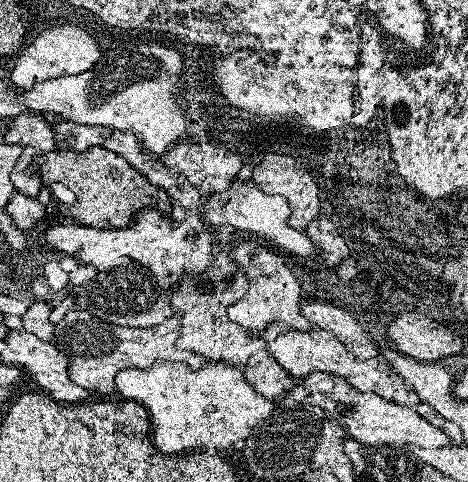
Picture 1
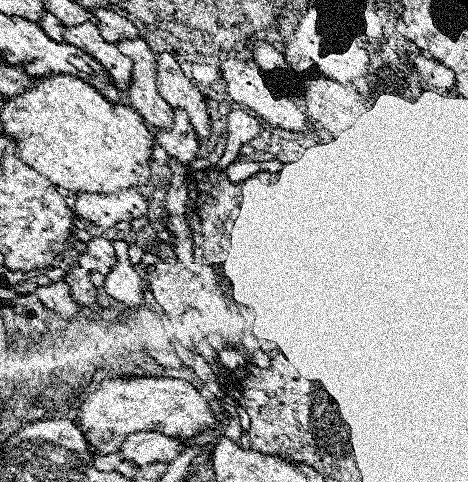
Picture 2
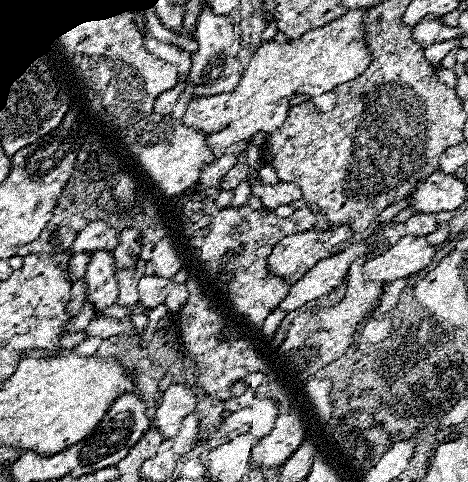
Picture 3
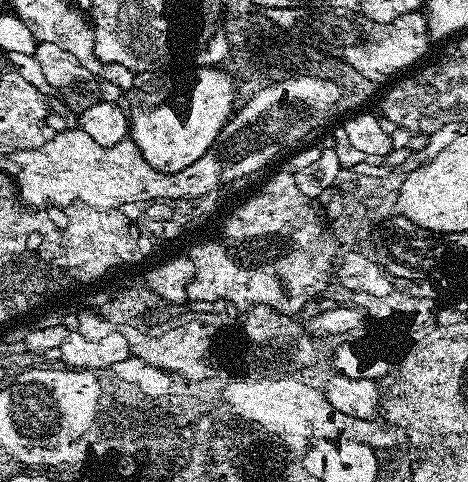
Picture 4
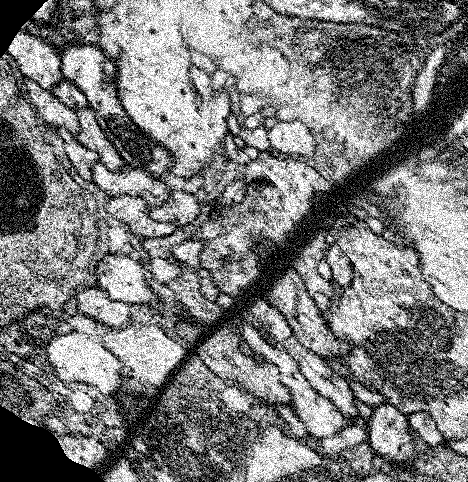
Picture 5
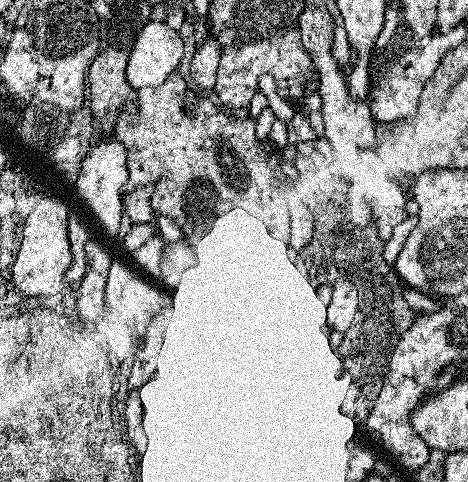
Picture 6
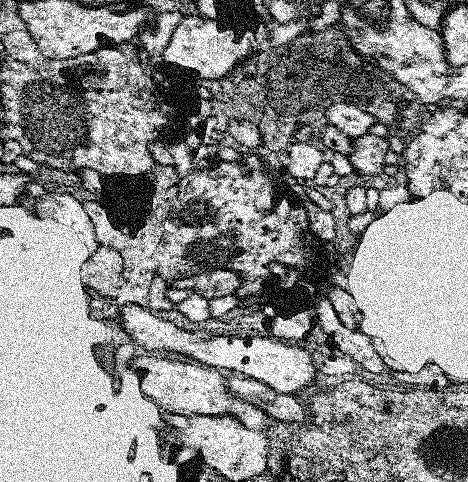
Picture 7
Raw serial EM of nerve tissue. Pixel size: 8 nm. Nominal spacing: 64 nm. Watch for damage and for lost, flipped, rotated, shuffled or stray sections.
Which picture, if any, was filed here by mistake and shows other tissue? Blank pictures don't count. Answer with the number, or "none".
1

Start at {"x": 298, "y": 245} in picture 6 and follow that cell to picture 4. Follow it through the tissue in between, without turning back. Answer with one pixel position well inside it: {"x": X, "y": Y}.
{"x": 160, "y": 212}

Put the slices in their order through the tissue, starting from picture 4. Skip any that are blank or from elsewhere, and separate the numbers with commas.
4, 3, 5, 2, 7, 6

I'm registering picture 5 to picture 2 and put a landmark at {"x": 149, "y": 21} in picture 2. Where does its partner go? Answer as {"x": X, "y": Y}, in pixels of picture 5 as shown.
{"x": 81, "y": 198}

